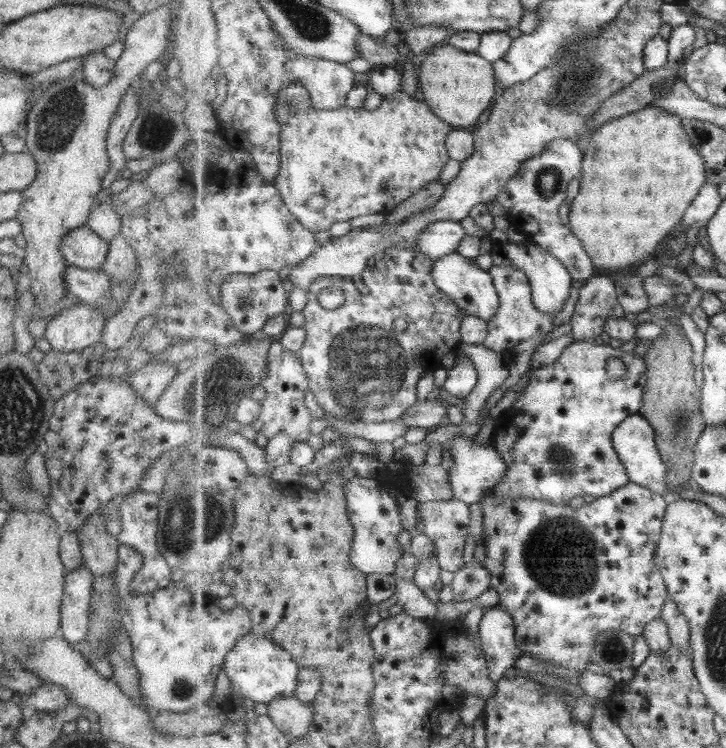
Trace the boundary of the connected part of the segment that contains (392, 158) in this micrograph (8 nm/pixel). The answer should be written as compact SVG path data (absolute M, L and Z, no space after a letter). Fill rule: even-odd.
M301 83L289 85L280 91L278 95L278 103L276 104L276 113L279 122L282 124L282 144L281 144L281 159L282 166L278 172L277 178L273 183L277 186L279 192L282 193L282 199L285 201L287 208L299 219L305 228L310 229L311 232L328 231L335 222L349 221L357 216L365 216L365 214L382 214L386 216L392 213L399 204L411 198L416 192L421 191L431 182L439 181L443 169L450 159L450 153L446 147L446 138L450 132L455 130L453 126L447 124L445 120L441 120L431 109L426 101L416 100L415 97L409 94L397 91L390 95L382 96L380 105L373 111L365 109L349 108L347 106L341 107L339 110L319 110L313 106L307 108L303 102L303 94L305 94L305 87ZM314 194L322 194L327 198L327 203L321 210L309 209L307 202Z

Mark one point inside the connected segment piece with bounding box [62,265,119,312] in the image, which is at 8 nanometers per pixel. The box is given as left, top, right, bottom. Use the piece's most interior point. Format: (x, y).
(92, 286)

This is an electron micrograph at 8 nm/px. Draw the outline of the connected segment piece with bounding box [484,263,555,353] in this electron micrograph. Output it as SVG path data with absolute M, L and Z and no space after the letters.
M495 263L490 270L494 276L494 285L498 289L501 306L499 312L488 322L488 335L484 345L495 352L517 348L523 340L531 340L535 336L547 336L554 326L554 315L541 312L534 305L534 295L530 285L530 277L522 269L512 265Z

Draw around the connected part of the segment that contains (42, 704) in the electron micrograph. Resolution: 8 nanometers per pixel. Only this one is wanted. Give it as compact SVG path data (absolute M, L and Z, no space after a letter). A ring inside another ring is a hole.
M45 682L29 694L15 695L14 699L20 708L33 708L35 711L52 711L70 704L61 686Z

